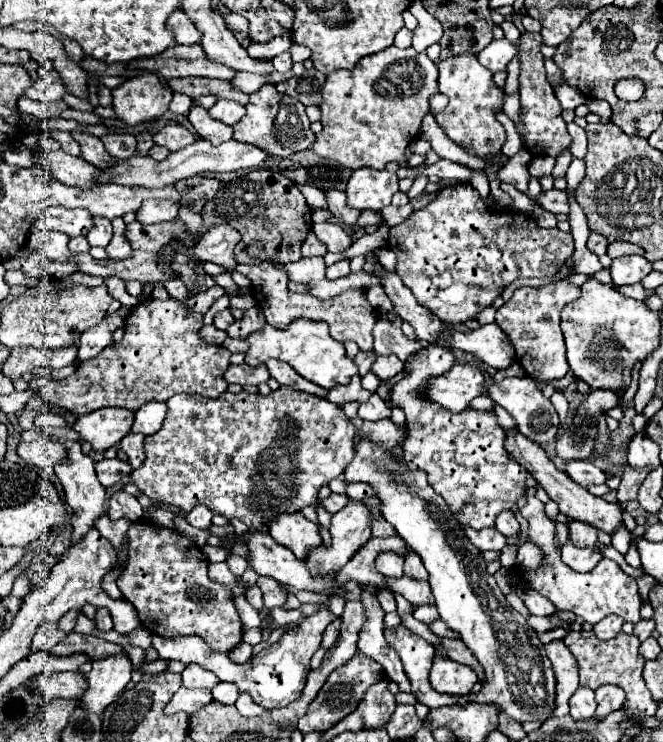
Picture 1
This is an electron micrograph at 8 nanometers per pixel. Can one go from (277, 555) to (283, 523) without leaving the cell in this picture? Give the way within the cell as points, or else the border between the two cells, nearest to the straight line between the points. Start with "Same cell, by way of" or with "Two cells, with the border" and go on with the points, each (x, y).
Two cells, with the border (270, 533), (270, 536), (278, 544), (289, 548), (298, 560), (304, 561)

